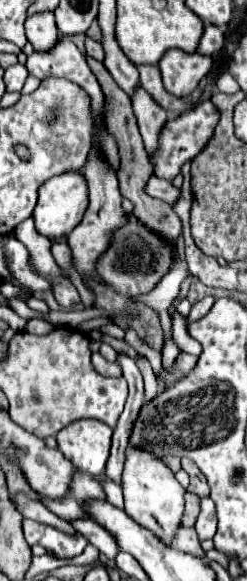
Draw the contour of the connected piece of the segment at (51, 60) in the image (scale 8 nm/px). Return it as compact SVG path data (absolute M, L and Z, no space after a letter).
M59 37L59 41L47 51L35 51L27 57L27 69L31 75L45 79L45 77L63 77L77 85L81 85L93 103L93 119L97 117L103 105L103 91L87 65L85 55L75 47L73 41Z

